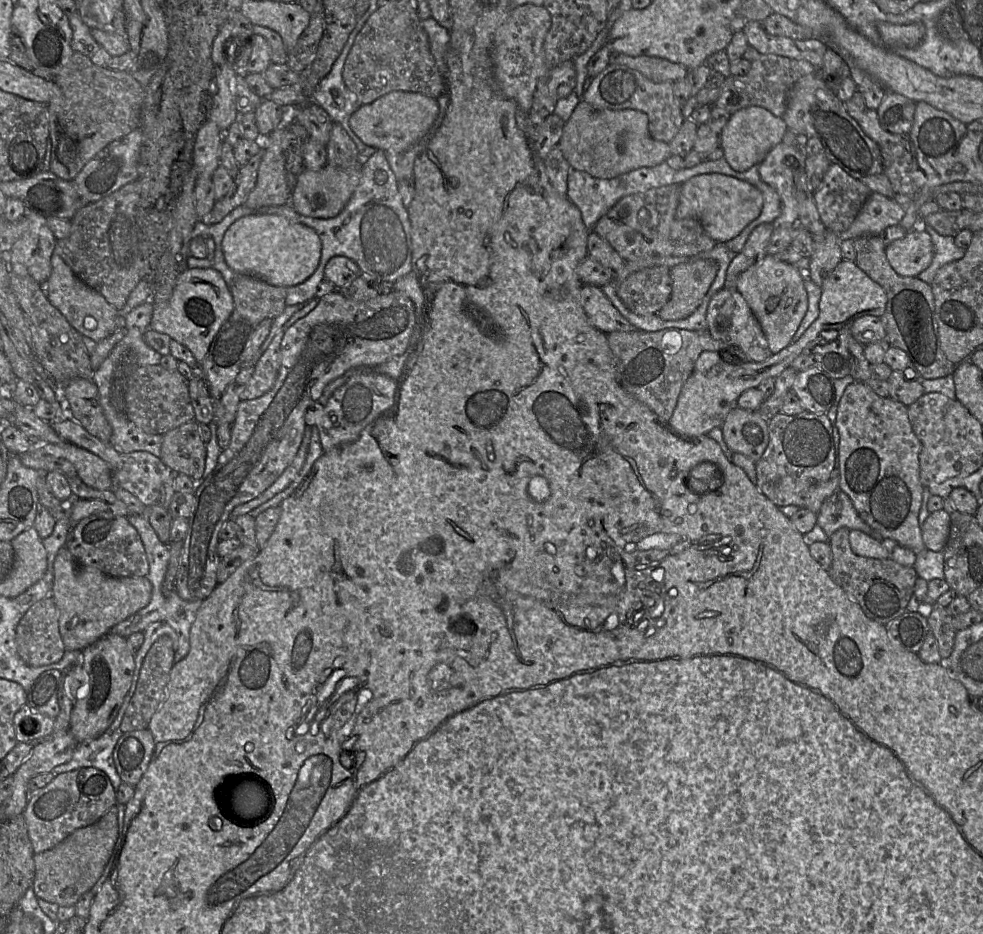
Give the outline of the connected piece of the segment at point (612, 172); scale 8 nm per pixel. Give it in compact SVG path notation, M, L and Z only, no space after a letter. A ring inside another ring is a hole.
M580 100L570 118L564 123L562 135L557 146L572 169L584 171L599 179L613 179L643 167L654 167L671 155L670 146L663 141L655 140L648 130L648 116L638 110L598 109ZM618 140L624 142L624 149L618 148Z

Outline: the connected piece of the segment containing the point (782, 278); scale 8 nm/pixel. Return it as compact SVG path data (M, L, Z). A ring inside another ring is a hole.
M767 254L763 260L739 275L736 290L745 299L759 322L772 354L792 344L792 338L808 309L804 280L795 266Z

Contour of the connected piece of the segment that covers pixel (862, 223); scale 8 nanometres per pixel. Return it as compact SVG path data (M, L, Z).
M872 192L851 226L840 234L841 239L856 239L864 235L879 235L890 226L900 225L904 206L877 192Z

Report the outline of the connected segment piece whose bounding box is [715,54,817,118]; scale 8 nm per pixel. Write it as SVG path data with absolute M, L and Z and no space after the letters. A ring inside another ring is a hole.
M761 54L758 59L751 62L747 74L726 76L715 105L726 110L729 114L746 107L757 106L782 118L793 85L801 77L816 72L817 69L806 60L796 60L775 54Z

